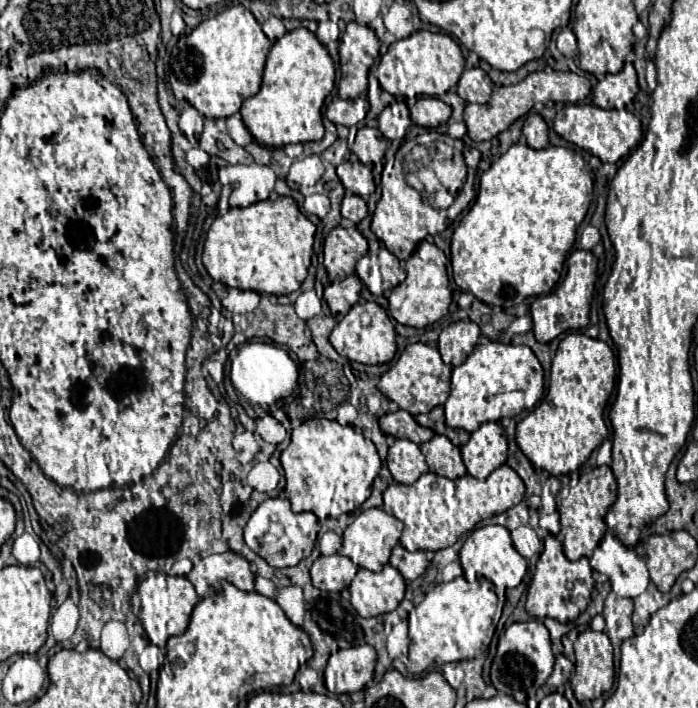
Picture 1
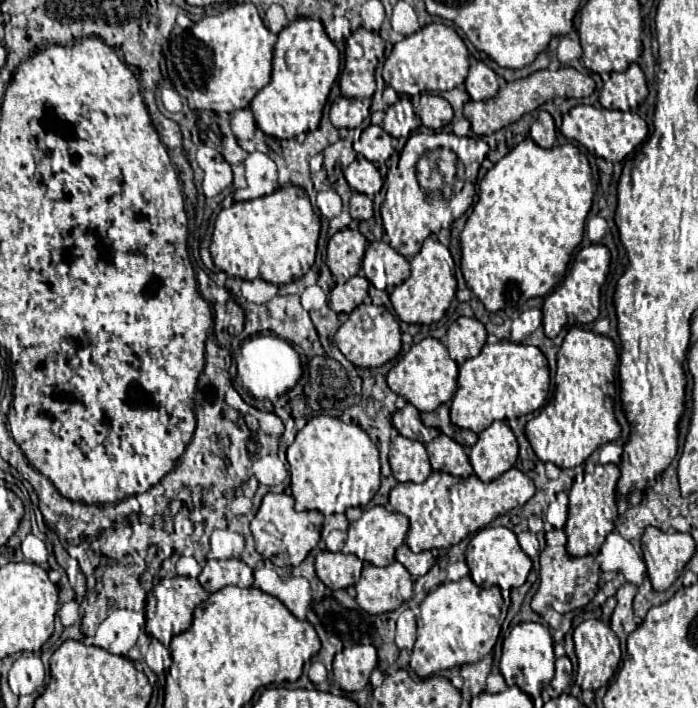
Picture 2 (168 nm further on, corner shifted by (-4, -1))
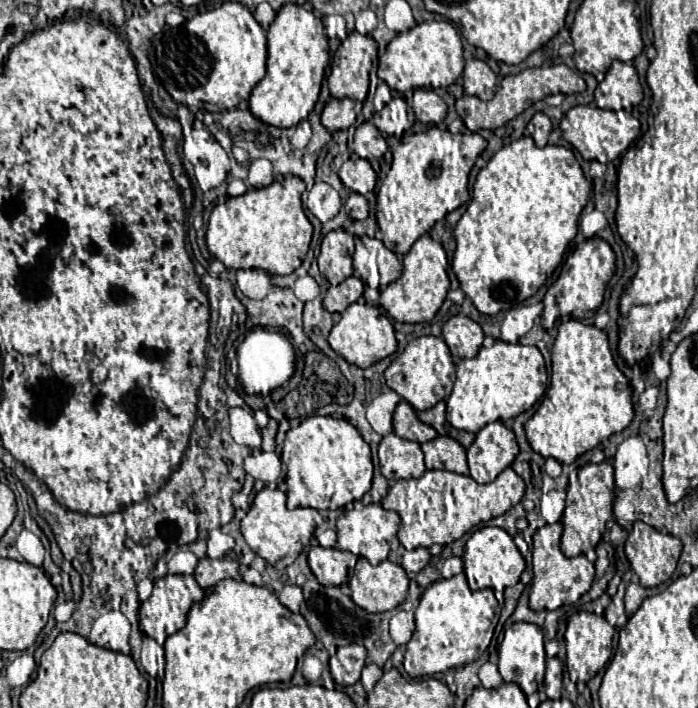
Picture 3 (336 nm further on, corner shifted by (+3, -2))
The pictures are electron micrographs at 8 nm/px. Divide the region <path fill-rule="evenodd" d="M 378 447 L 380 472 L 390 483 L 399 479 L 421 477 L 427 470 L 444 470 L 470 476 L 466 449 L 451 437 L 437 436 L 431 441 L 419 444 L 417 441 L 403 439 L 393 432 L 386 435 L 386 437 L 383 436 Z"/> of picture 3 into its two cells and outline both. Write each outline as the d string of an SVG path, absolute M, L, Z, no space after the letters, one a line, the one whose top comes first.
M393 432L383 436L378 447L380 472L390 483L421 477L428 470L417 441L408 441Z
M437 436L420 446L424 453L426 469L451 471L451 473L470 476L466 449L456 439Z

